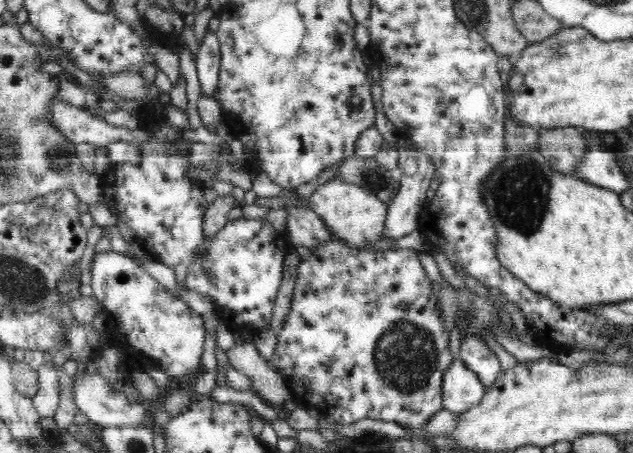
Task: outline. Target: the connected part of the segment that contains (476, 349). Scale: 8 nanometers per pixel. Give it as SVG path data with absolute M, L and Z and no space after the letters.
M472 335L462 339L459 356L468 369L478 374L486 389L493 385L502 371L497 355L480 337Z

